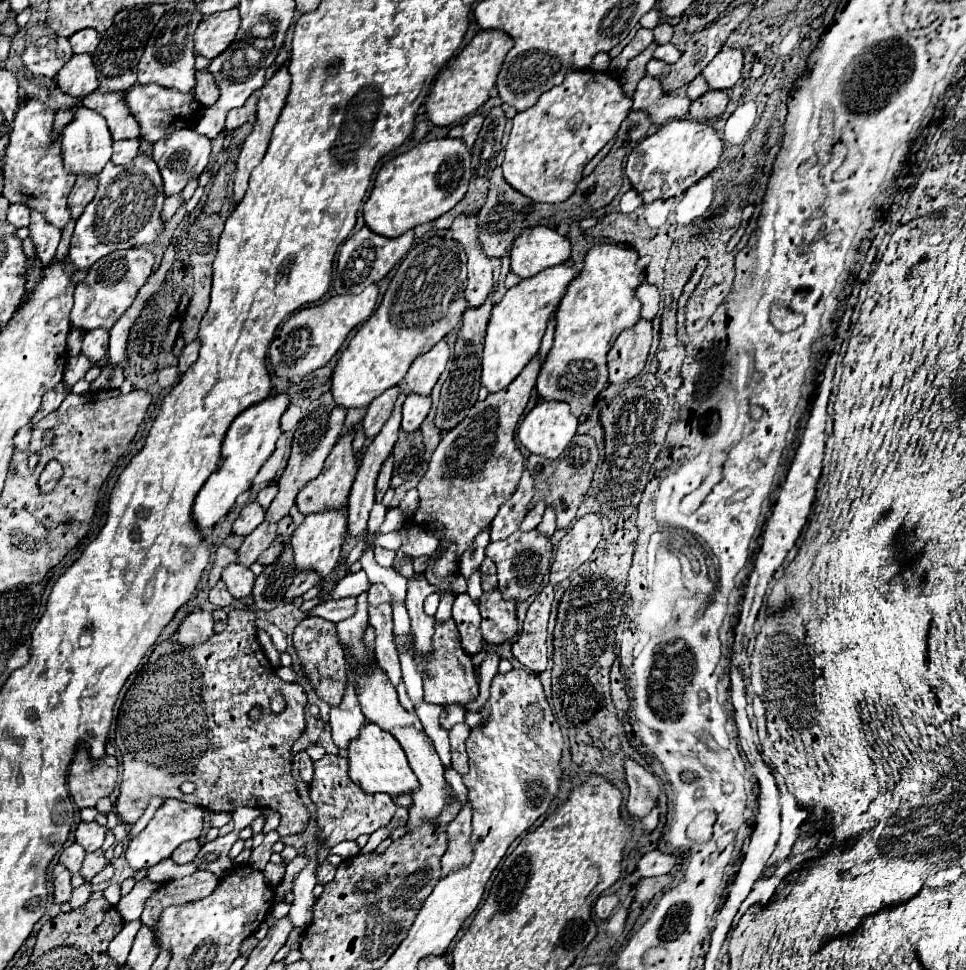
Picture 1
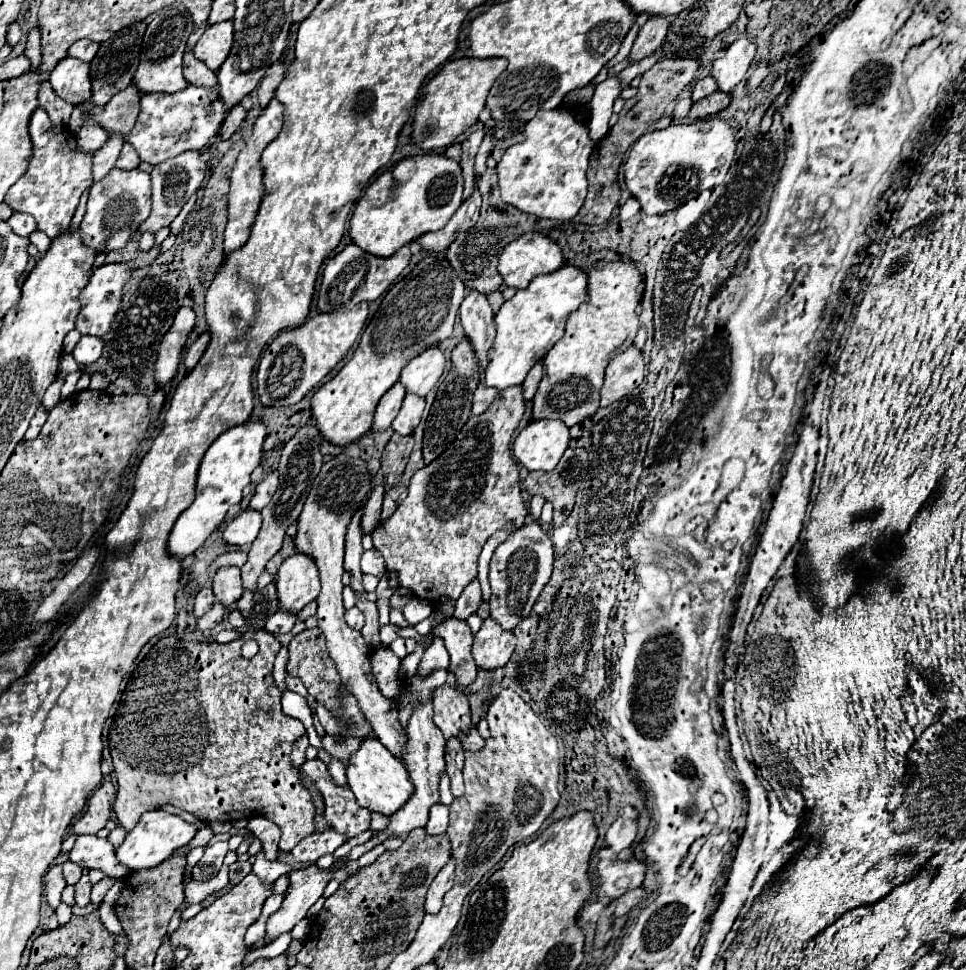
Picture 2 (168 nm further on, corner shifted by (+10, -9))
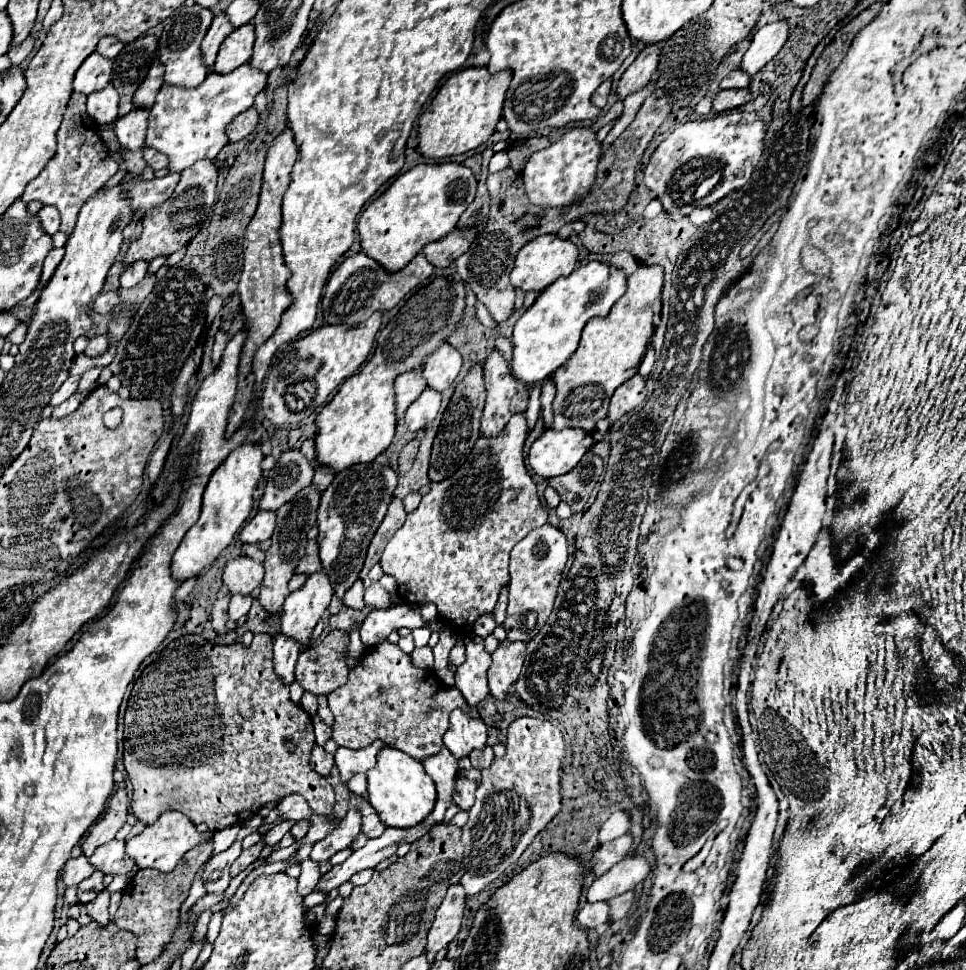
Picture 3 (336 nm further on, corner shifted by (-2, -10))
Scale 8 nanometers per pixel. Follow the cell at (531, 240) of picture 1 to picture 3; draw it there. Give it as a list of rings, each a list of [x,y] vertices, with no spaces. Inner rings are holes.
[[[546,234],[546,236],[538,236],[534,240],[530,240],[528,244],[524,244],[516,256],[516,264],[514,270],[510,274],[510,282],[516,288],[522,288],[524,292],[528,290],[536,290],[542,292],[544,288],[548,288],[556,278],[560,276],[570,276],[572,270],[578,264],[578,248],[570,242],[564,240],[556,234]]]

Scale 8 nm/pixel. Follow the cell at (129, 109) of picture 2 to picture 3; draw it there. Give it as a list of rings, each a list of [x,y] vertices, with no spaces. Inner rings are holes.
[[[156,56],[156,60],[154,60],[154,64],[152,64],[148,76],[146,76],[146,80],[142,82],[142,86],[134,94],[134,106],[142,106],[146,110],[150,110],[154,106],[154,98],[156,98],[160,86],[164,84],[162,76],[164,76],[164,66],[160,64],[160,60]]]

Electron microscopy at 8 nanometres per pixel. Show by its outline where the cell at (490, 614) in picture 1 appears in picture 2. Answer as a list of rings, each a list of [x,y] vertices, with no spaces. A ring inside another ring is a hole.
[[[488,617],[482,621],[482,627],[474,635],[472,655],[480,669],[498,669],[508,663],[514,647],[514,633],[502,629],[492,617]]]

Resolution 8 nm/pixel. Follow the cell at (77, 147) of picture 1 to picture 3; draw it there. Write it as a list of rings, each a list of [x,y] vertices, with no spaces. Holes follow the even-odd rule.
[[[108,84],[106,88],[88,94],[88,114],[98,124],[114,124],[118,120],[118,102],[120,94],[112,84]]]

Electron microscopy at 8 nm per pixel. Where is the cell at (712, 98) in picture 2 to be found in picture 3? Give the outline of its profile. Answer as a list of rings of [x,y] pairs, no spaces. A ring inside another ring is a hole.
[[[742,88],[742,90],[720,90],[716,94],[716,98],[714,98],[712,110],[718,112],[718,114],[720,112],[728,112],[728,110],[744,106],[750,100],[752,100],[752,96],[750,96],[750,92],[746,88]]]

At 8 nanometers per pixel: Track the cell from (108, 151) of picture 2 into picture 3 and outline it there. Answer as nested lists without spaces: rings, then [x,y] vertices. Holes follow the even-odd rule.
[[[132,108],[130,114],[122,116],[114,124],[114,132],[122,148],[128,150],[142,150],[146,140],[148,128],[148,110],[146,108]]]

